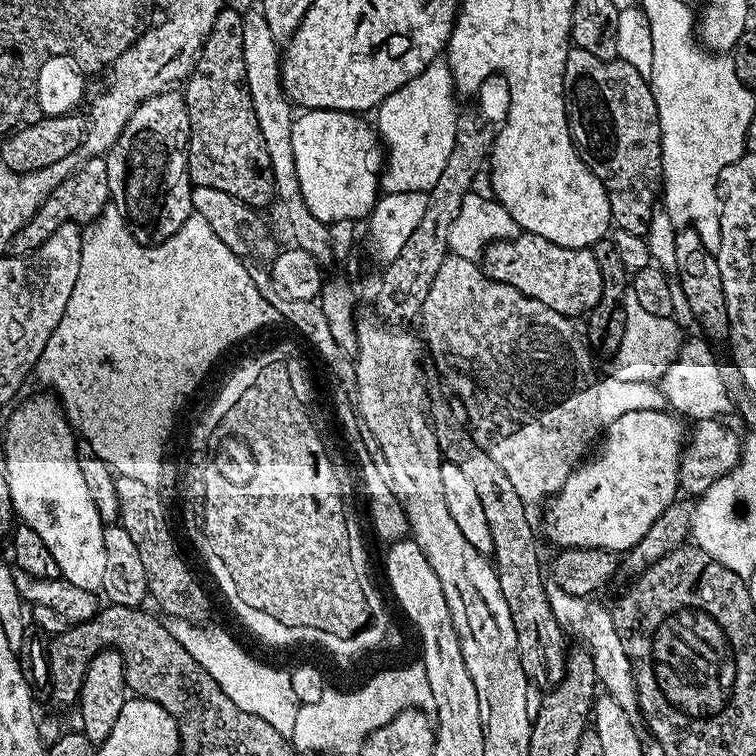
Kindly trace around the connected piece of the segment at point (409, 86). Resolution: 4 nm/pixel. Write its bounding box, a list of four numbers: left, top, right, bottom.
[376,56,460,193]

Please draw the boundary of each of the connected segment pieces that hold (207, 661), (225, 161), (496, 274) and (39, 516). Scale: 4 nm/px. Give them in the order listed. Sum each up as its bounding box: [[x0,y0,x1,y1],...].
[[174,620,301,737],[182,6,278,210],[479,231,602,318],[2,395,106,593]]

